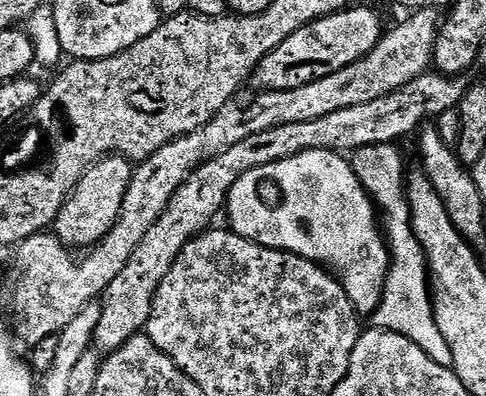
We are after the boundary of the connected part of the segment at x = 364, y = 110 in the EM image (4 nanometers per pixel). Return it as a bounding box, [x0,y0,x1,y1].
[94,71,470,355]

